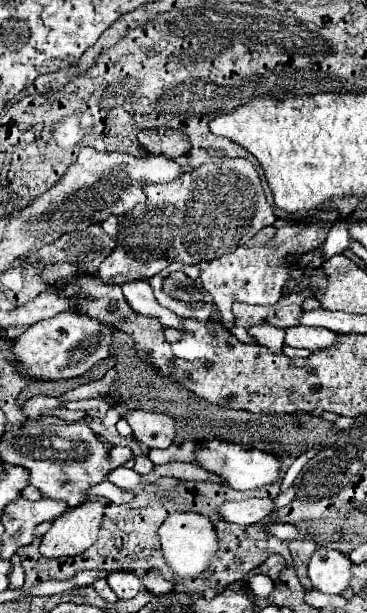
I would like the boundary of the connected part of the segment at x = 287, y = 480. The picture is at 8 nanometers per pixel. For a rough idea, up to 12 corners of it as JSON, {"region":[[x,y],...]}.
{"region":[[309,450],[293,462],[282,478],[282,492],[293,485],[303,465],[319,451]]}

